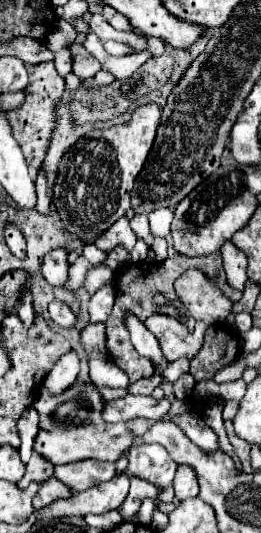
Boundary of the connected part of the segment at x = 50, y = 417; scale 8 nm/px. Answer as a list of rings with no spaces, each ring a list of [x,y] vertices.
[[[76,382],[60,396],[40,394],[32,404],[40,416],[38,434],[34,440],[34,452],[46,458],[50,464],[70,464],[86,458],[116,462],[126,450],[132,446],[132,434],[126,424],[106,424],[100,418],[100,406],[104,400],[100,398],[94,384]]]

